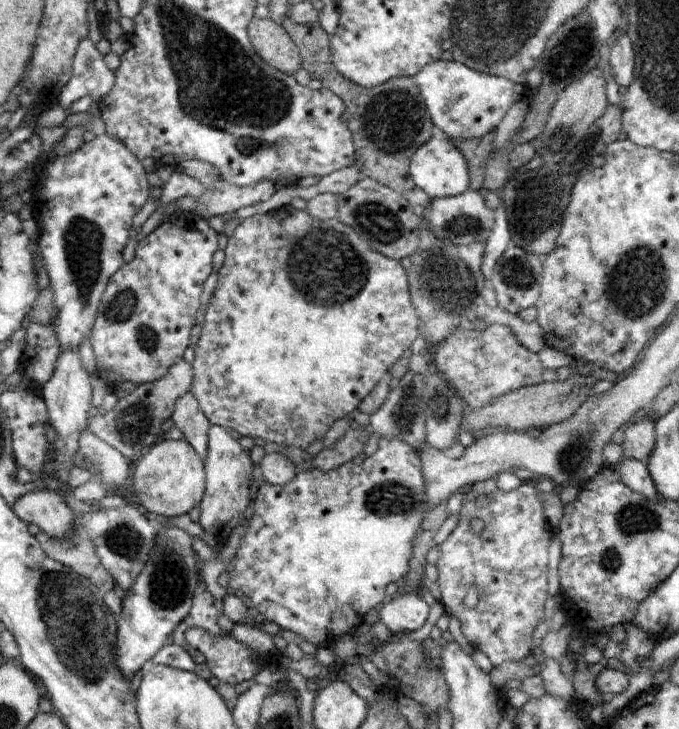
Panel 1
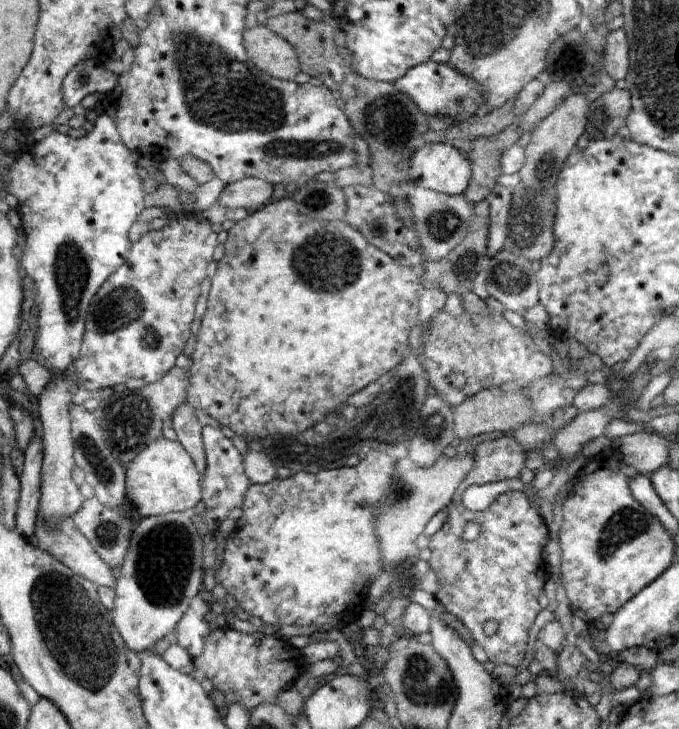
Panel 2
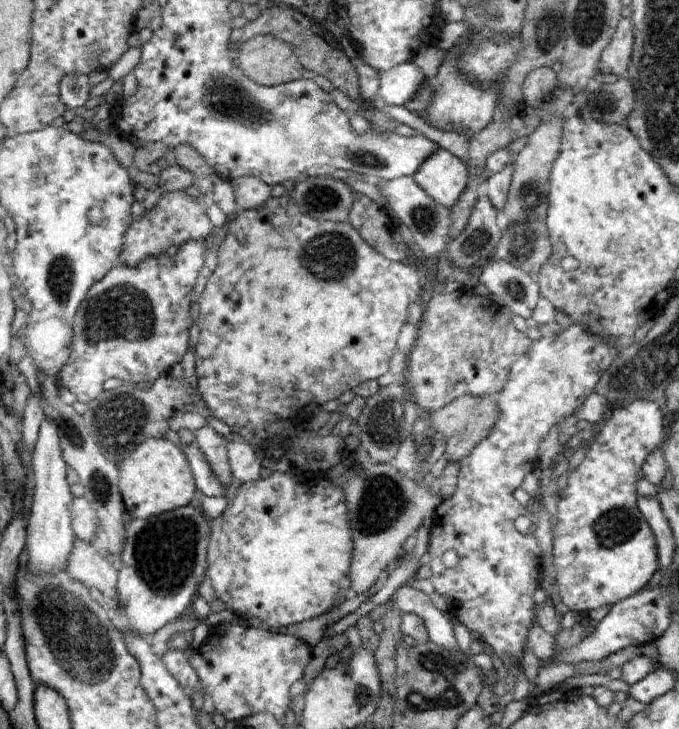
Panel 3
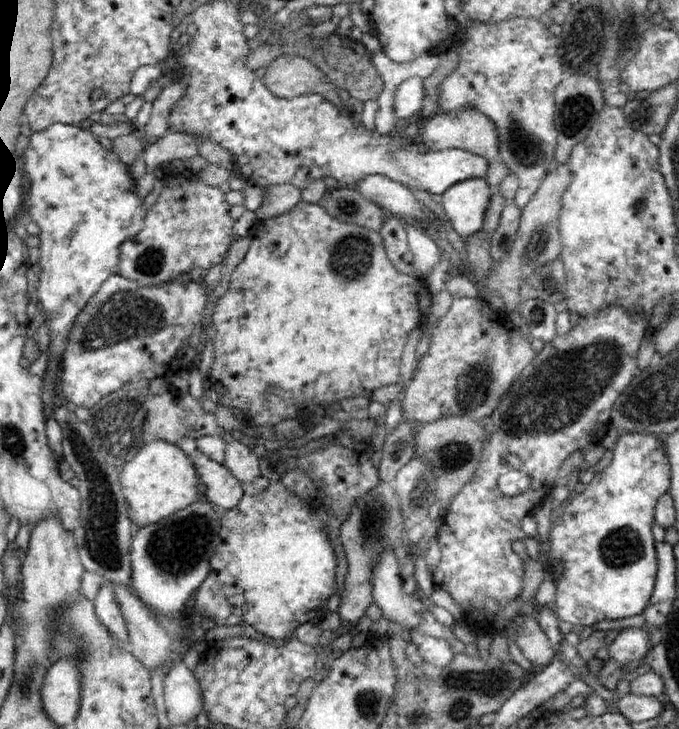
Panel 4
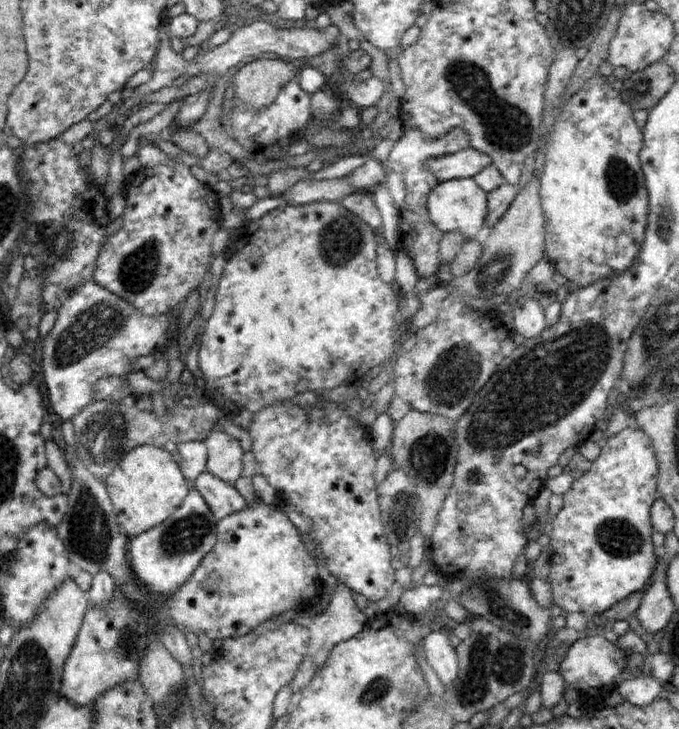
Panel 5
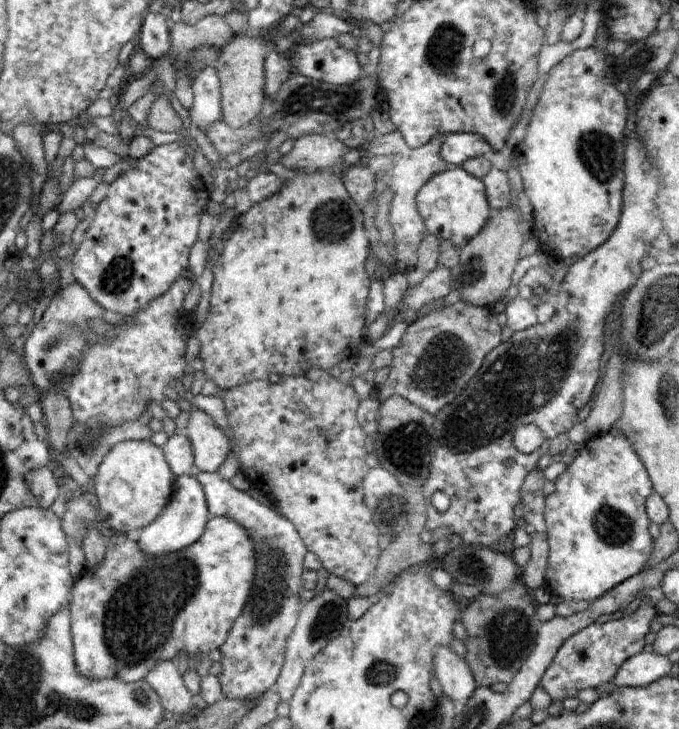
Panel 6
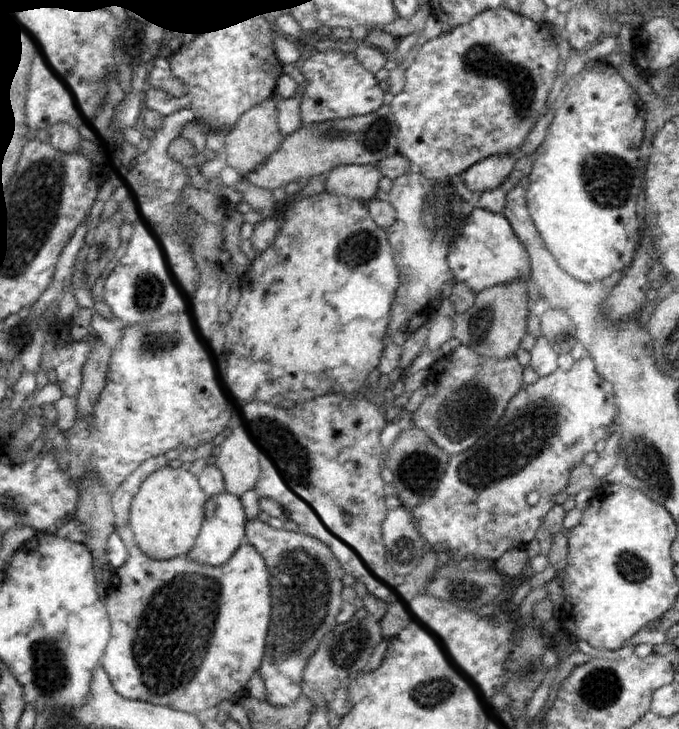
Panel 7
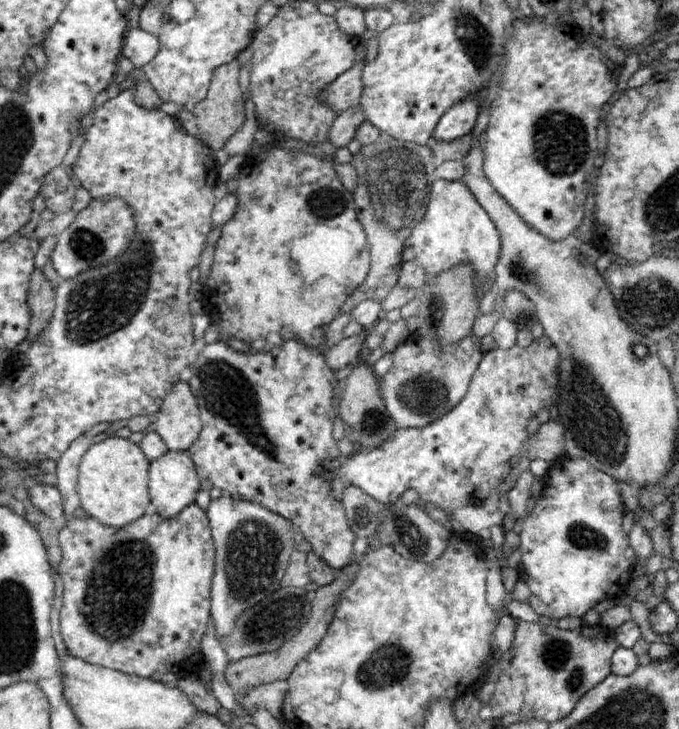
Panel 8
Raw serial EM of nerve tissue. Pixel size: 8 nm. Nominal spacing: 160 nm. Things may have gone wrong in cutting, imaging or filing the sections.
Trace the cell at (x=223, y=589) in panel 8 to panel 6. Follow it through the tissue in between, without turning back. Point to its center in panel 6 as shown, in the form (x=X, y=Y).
(x=252, y=659)

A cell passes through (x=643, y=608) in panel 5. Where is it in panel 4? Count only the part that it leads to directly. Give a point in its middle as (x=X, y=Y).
(x=660, y=607)

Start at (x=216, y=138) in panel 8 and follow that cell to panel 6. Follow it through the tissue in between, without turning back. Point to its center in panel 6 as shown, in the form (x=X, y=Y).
(x=241, y=66)

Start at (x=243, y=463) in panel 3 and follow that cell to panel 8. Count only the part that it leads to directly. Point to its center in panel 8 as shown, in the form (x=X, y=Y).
(x=179, y=422)

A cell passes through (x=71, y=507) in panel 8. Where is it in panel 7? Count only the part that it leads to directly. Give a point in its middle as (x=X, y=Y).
(x=122, y=498)

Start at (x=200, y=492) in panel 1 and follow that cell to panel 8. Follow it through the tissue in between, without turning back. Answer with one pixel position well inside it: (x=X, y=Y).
(x=113, y=475)

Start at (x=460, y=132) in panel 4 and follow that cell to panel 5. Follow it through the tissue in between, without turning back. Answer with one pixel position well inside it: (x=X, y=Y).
(x=417, y=234)

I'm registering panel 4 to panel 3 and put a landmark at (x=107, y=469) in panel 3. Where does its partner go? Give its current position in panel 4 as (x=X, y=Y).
(x=119, y=471)

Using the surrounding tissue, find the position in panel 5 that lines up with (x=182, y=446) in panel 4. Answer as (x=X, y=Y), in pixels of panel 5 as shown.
(x=175, y=448)

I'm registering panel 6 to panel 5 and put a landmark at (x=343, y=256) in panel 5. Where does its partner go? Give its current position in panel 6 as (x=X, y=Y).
(x=334, y=246)

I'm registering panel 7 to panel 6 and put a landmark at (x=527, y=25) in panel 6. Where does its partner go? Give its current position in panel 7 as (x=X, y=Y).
(x=552, y=59)

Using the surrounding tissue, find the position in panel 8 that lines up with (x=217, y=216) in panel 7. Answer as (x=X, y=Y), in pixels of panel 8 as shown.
(x=190, y=171)

